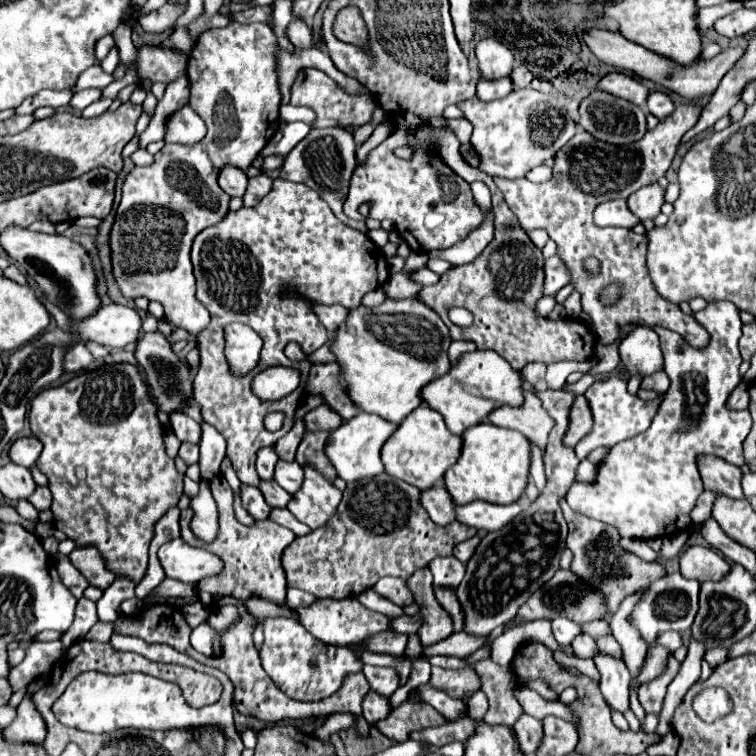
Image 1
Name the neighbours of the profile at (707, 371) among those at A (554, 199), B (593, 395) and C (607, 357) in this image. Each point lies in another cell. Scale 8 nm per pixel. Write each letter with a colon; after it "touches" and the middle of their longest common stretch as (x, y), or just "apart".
A: touches (683, 339)
B: touches (643, 431)
C: apart

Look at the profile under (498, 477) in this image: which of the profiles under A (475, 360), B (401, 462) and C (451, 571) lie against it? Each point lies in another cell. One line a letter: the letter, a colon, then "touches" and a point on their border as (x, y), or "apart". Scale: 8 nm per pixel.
A: touches (473, 425)
B: touches (456, 460)
C: apart

